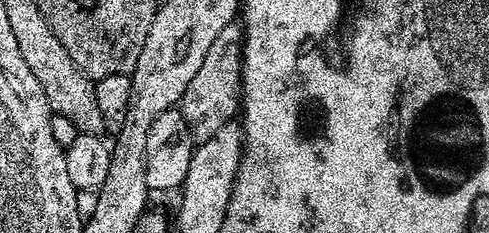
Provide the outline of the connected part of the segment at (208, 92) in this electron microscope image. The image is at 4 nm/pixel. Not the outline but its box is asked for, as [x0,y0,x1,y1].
[180,42,242,141]

